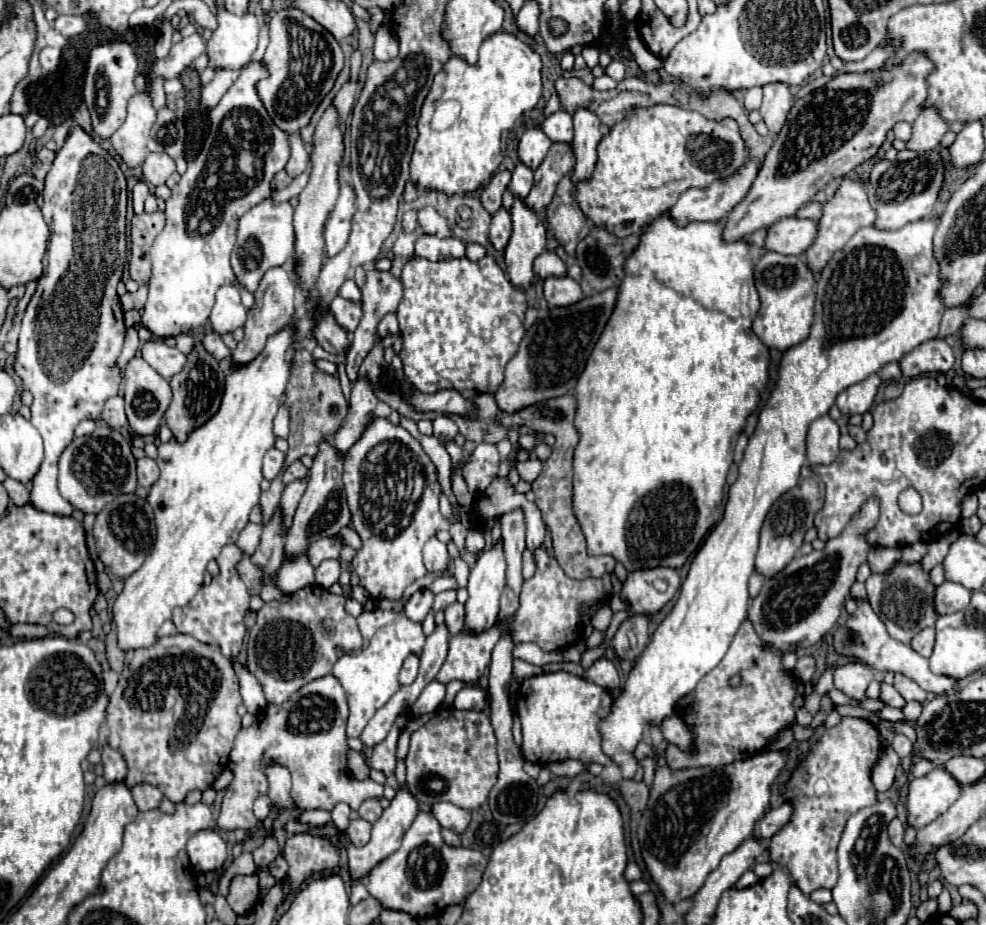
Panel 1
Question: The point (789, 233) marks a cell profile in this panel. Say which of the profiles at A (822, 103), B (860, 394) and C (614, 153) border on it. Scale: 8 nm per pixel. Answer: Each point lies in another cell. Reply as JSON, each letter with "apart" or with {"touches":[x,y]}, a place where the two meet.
{"A":{"touches":[779,219]},"B":"apart","C":"apart"}

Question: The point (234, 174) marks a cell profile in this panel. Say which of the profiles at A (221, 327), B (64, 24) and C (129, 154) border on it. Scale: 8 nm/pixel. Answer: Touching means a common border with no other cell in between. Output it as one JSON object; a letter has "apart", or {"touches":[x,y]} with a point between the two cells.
{"A":{"touches":[214,299]},"B":"apart","C":"apart"}

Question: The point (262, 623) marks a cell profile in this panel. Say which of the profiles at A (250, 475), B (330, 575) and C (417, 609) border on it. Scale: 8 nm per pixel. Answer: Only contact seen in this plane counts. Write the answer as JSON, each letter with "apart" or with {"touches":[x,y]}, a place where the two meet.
{"A":"apart","B":{"touches":[321,586]},"C":"apart"}

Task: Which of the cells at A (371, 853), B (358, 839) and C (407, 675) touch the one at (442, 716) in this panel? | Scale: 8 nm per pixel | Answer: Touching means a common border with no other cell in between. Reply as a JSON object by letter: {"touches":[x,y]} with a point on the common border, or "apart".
{"A":{"touches":[412,794]},"B":"apart","C":"apart"}

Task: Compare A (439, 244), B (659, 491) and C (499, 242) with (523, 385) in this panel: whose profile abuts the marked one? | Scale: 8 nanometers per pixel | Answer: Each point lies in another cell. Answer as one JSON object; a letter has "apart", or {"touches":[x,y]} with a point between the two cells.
{"A":"apart","B":{"touches":[597,339]},"C":"apart"}

